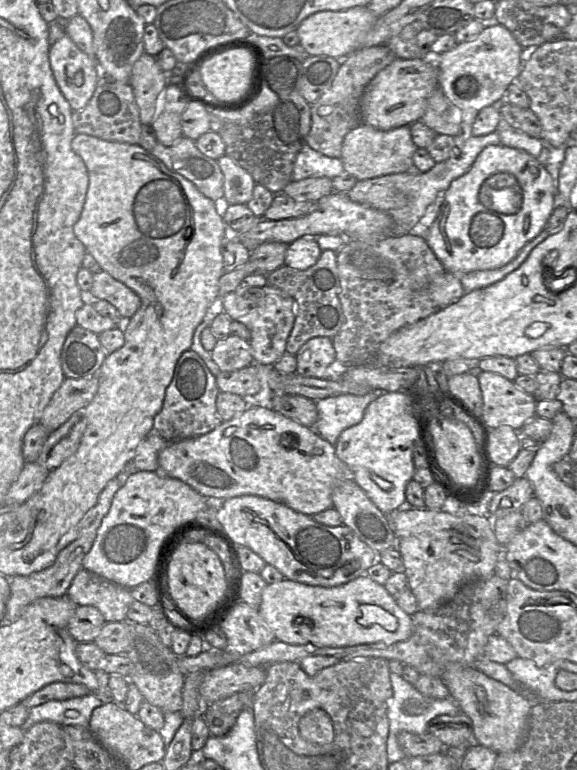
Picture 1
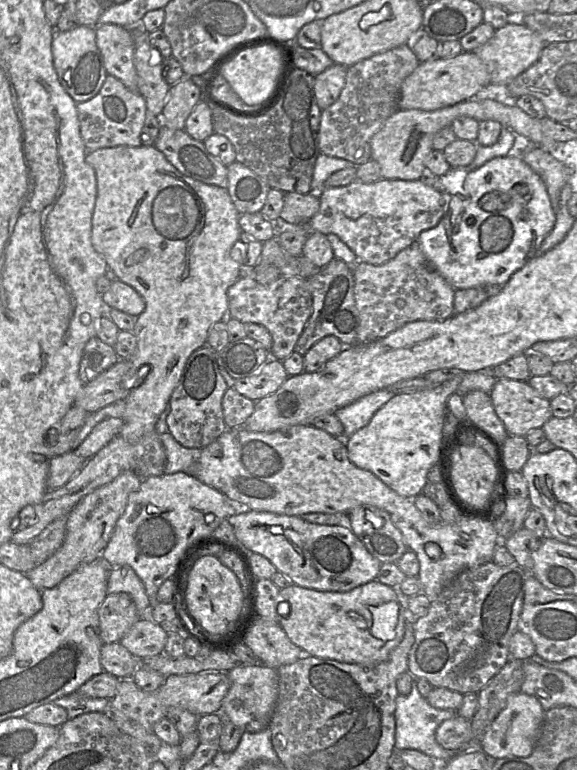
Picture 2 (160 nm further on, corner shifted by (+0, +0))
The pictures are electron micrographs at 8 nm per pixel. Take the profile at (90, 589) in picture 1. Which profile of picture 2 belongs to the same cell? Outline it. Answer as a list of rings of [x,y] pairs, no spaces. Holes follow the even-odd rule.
[[[128,565],[111,566],[107,581],[107,593],[127,593],[136,606],[138,615],[148,616],[151,609],[150,599],[145,591],[145,586],[136,572]]]

